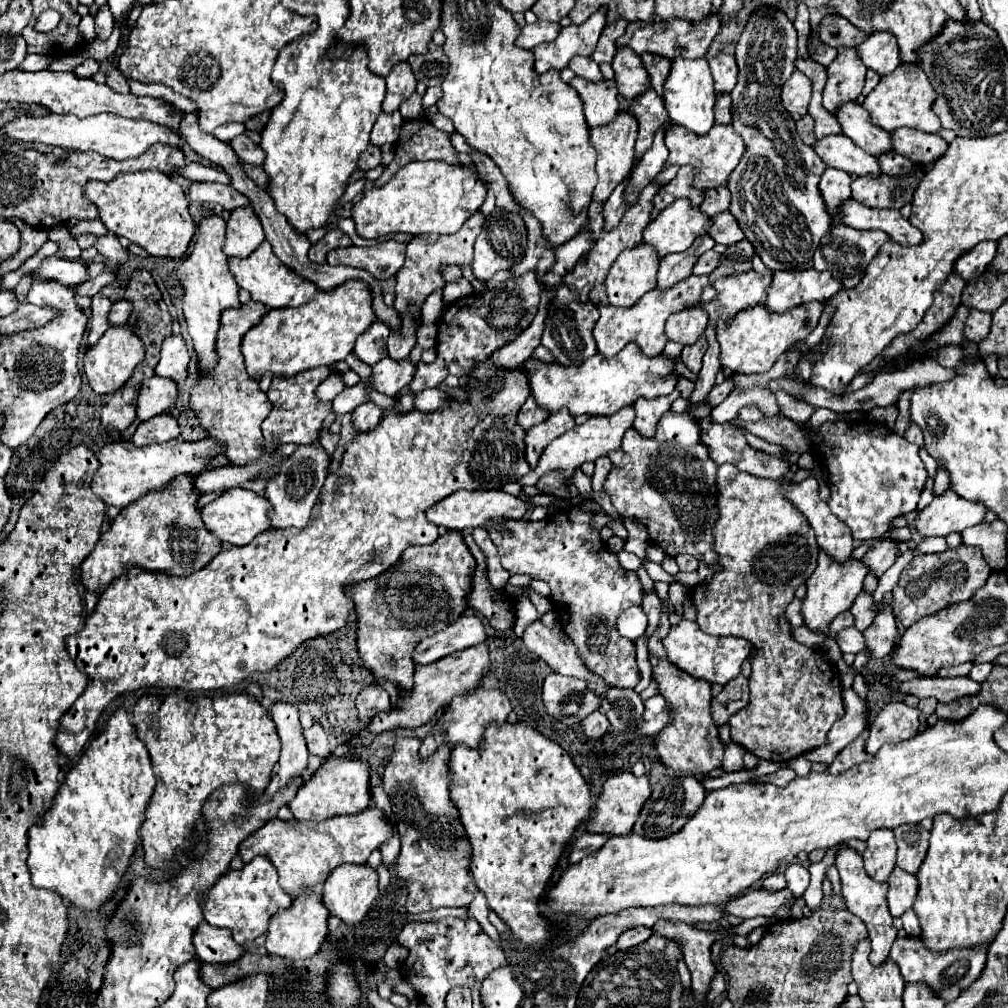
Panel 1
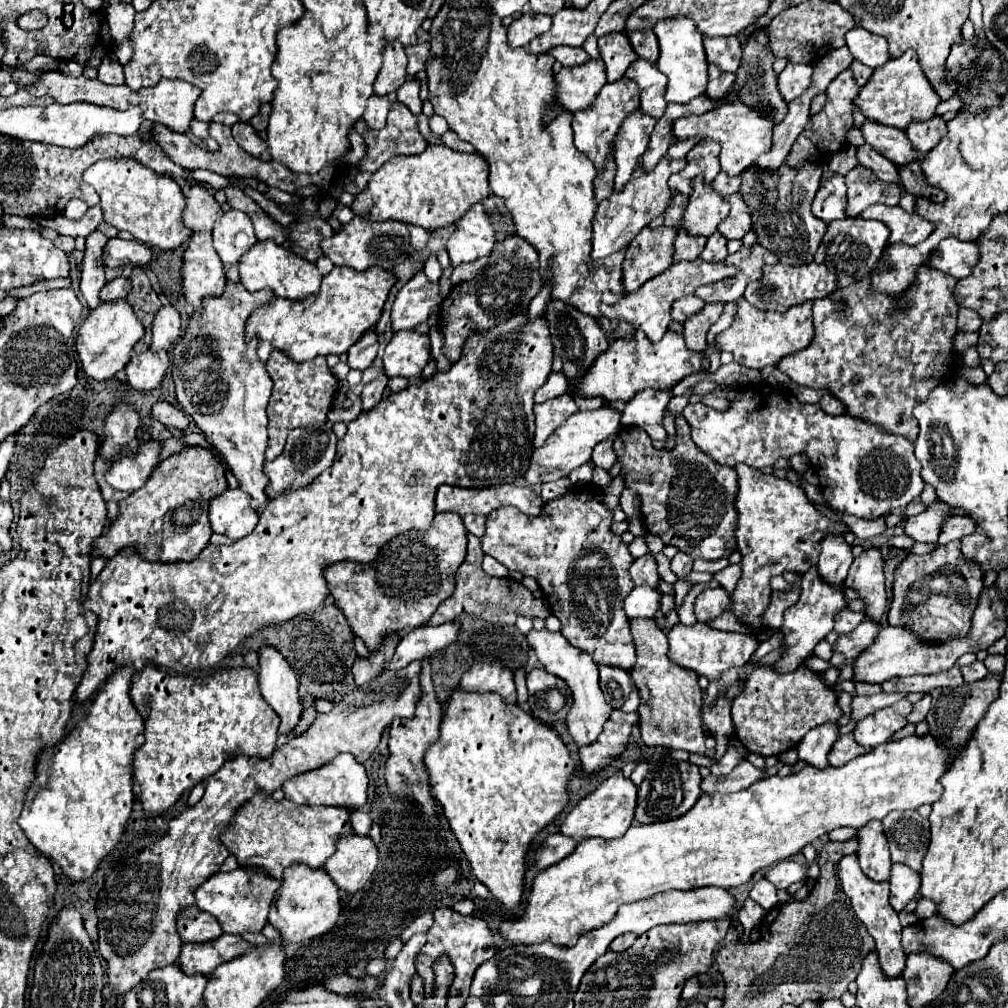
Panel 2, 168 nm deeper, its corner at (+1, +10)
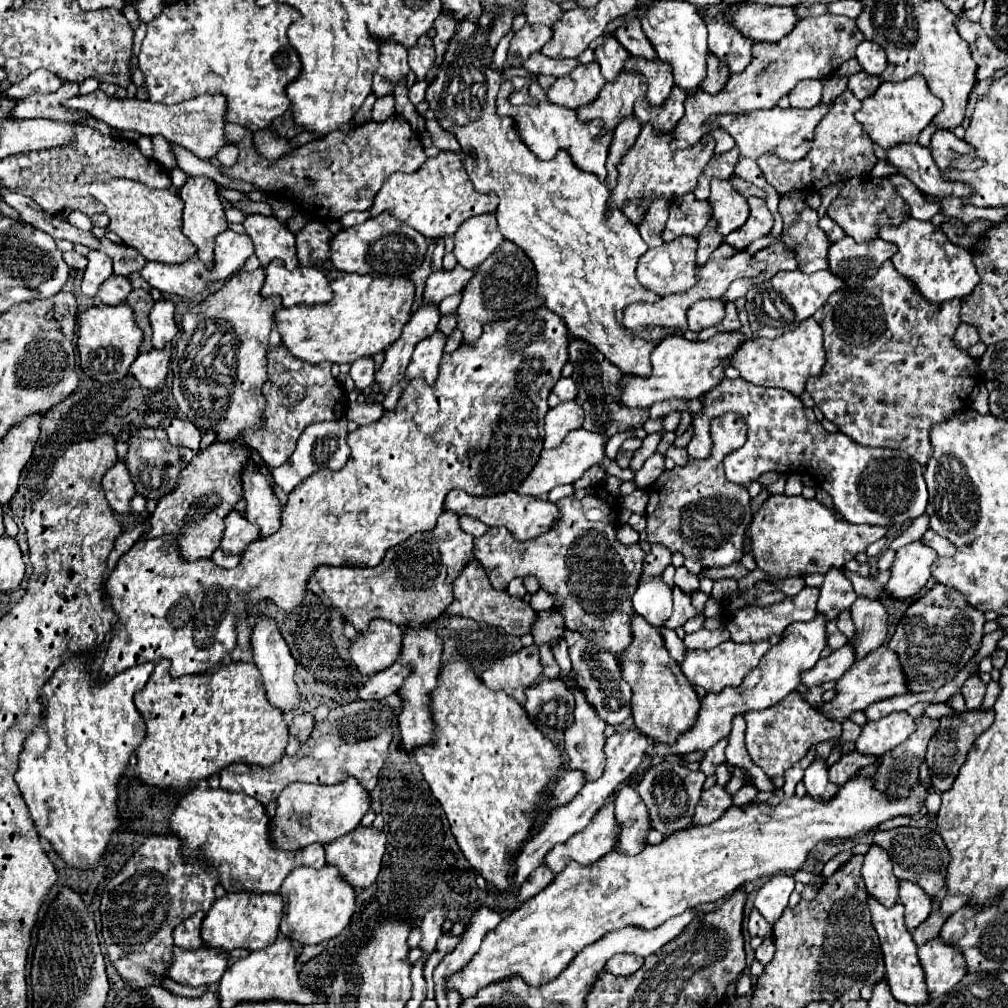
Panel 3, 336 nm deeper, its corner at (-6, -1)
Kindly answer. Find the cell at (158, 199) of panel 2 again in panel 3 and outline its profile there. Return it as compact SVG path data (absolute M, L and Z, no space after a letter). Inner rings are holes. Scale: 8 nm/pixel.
M121 177L109 181L93 181L89 185L89 193L107 207L107 229L121 237L125 245L137 249L145 259L161 263L185 263L195 255L197 247L183 235L181 229L183 201L175 193L149 189L139 181Z

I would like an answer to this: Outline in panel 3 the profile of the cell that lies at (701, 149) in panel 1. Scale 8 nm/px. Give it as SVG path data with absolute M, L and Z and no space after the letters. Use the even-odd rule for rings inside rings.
M819 103L817 107L811 107L811 109L773 107L773 109L753 111L753 113L743 113L743 115L711 117L711 121L707 121L707 123L713 127L725 129L735 139L735 143L741 151L739 157L743 157L743 159L747 157L747 159L757 161L761 155L773 153L773 155L779 155L781 161L797 161L811 149L813 129L825 117L827 111L829 111L829 105L823 105L823 103Z

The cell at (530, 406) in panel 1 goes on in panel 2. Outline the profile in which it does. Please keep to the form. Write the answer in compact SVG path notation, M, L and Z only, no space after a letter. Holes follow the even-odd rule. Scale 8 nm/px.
M552 372L550 376L548 376L548 380L544 382L544 386L542 388L538 388L536 390L536 394L534 394L534 402L546 402L546 400L550 400L550 398L558 398L558 396L562 396L562 394L566 394L568 392L568 380L566 380L566 376L562 374L562 372Z

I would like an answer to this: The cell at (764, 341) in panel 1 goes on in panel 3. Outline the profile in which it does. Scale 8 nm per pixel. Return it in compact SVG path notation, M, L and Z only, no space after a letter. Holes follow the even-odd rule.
M805 319L797 329L783 333L775 339L753 337L741 343L735 353L729 357L729 365L735 367L741 377L753 385L763 387L779 387L789 389L793 395L801 395L805 389L805 381L811 375L819 375L825 365L825 349L823 349L823 333L817 321Z

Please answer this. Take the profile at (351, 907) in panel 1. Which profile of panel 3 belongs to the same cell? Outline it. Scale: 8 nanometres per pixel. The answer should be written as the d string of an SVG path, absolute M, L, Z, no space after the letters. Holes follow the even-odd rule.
M357 827L351 833L331 841L329 845L325 845L325 855L327 855L327 863L337 867L341 877L355 889L367 889L369 885L375 883L379 869L381 869L381 857L385 853L385 835L383 831L377 831L373 827Z

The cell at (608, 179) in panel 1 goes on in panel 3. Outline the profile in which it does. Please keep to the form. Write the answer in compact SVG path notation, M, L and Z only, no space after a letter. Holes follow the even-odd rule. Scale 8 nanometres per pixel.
M623 71L617 81L607 83L605 89L601 89L593 105L585 105L585 109L577 109L577 117L581 117L581 121L585 123L593 119L601 119L603 121L601 135L607 135L615 131L615 127L625 117L633 115L635 101L645 99L645 93L647 93L645 77Z

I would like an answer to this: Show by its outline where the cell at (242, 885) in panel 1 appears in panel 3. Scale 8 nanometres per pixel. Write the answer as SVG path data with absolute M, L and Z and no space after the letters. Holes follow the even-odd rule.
M225 893L223 897L215 899L207 911L201 927L201 937L207 947L217 947L223 951L233 951L235 947L245 947L251 951L265 949L277 939L283 907L285 903L279 893Z

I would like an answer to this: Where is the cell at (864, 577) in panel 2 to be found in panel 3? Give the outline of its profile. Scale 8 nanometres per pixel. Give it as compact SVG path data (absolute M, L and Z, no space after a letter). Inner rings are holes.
M857 597L851 605L853 623L857 625L857 641L851 641L855 647L857 659L865 657L869 651L877 649L887 639L887 607L881 599L871 597Z

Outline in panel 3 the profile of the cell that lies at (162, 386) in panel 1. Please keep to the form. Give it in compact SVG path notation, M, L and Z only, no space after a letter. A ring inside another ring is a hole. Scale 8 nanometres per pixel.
M165 345L165 349L157 351L151 349L149 353L141 353L137 361L131 365L129 373L141 383L143 389L159 389L169 371L169 361L171 361L171 345Z

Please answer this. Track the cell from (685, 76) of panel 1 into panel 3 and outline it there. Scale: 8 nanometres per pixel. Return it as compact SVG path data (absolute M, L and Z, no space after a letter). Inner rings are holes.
M653 1L649 11L641 17L643 31L653 43L657 57L667 61L673 69L675 85L687 93L687 97L701 91L701 83L707 77L707 27L705 21L699 17L697 7L687 1Z

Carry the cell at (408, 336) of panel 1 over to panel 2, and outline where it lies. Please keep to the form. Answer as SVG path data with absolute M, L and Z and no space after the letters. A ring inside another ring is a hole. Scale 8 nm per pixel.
M422 270L416 272L394 300L392 330L412 330L416 324L426 322L440 300L438 284L430 282Z

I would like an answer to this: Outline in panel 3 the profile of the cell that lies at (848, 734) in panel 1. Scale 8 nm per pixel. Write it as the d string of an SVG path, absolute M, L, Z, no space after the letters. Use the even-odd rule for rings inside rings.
M817 757L805 769L803 783L805 783L809 795L813 795L817 799L829 799L839 789L835 783L829 781L829 765L827 765L827 759L825 757Z

